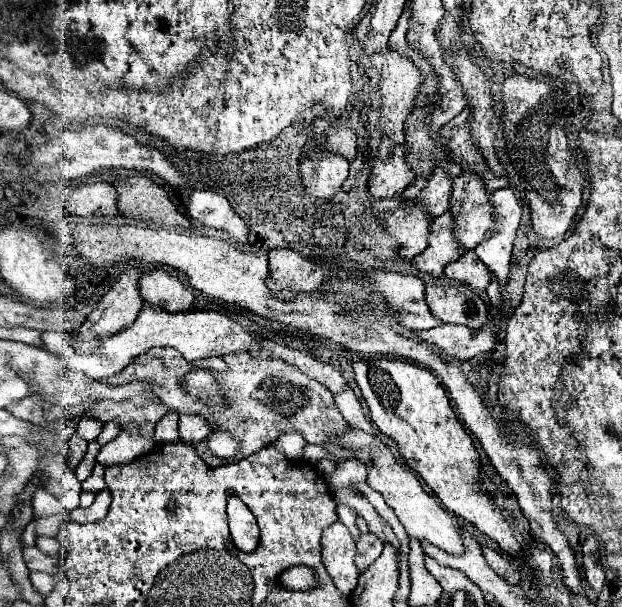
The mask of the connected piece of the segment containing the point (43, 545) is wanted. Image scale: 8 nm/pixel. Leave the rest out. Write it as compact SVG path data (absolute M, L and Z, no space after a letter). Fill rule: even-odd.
M36 538L36 546L48 556L56 556L60 552L60 542L56 538Z

